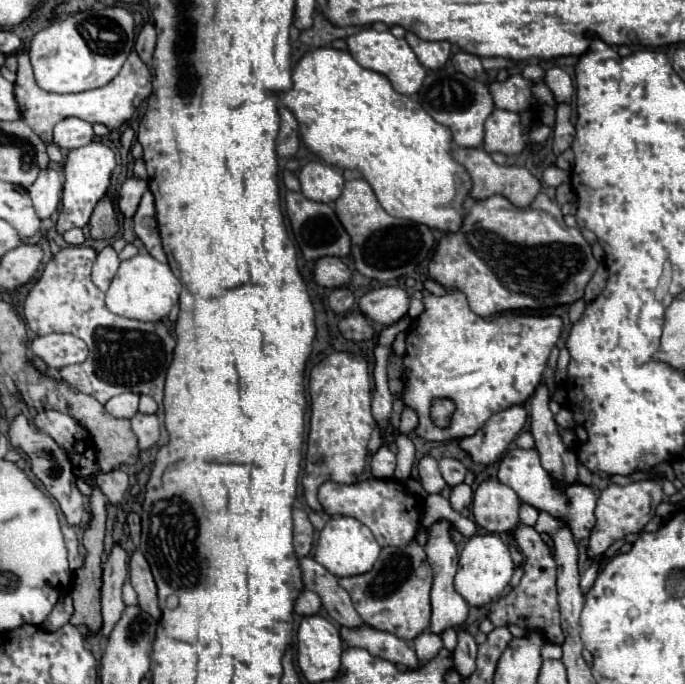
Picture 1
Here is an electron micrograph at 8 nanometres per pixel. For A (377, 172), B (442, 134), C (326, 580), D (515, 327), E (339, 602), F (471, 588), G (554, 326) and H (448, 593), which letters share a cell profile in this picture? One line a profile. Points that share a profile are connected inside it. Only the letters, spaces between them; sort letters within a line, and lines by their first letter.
A B
C E
D G
F
H

